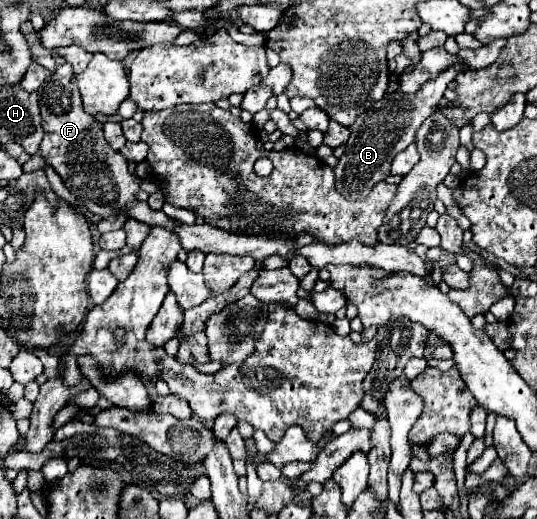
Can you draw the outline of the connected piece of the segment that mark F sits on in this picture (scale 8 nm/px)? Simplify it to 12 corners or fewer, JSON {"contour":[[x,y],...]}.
{"contour":[[72,66],[38,90],[40,154],[88,212],[136,202],[138,178],[84,112]]}

